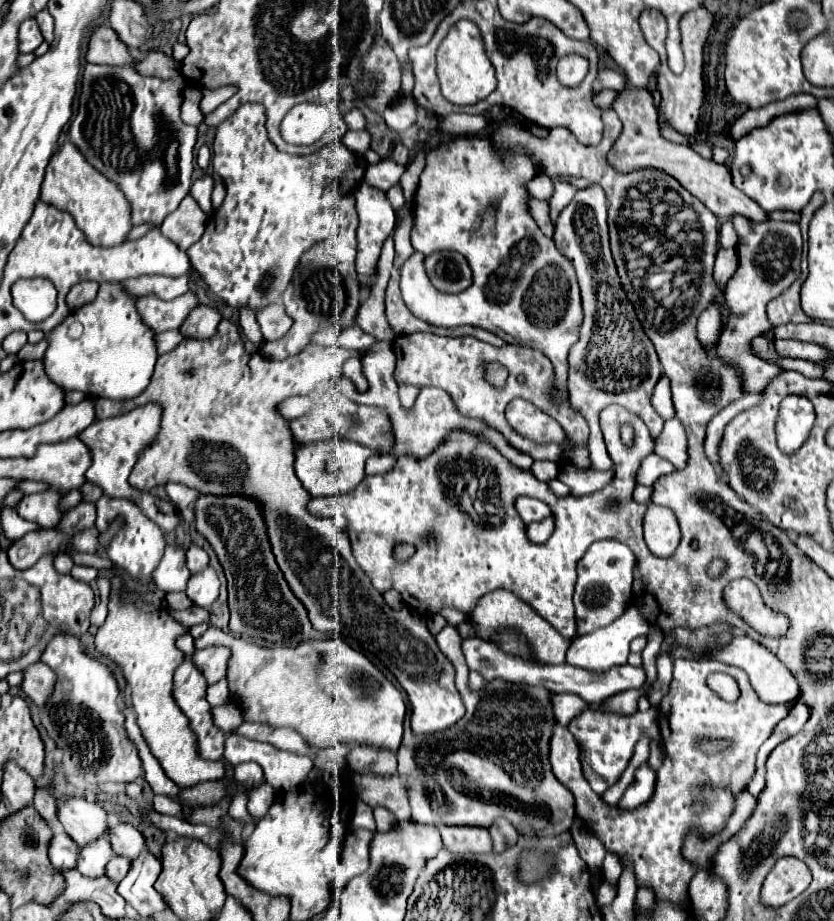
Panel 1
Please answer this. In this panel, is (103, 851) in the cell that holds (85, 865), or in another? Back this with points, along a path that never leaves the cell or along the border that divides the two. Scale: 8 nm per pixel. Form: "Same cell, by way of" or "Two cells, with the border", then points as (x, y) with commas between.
Same cell, by way of (94, 857)

